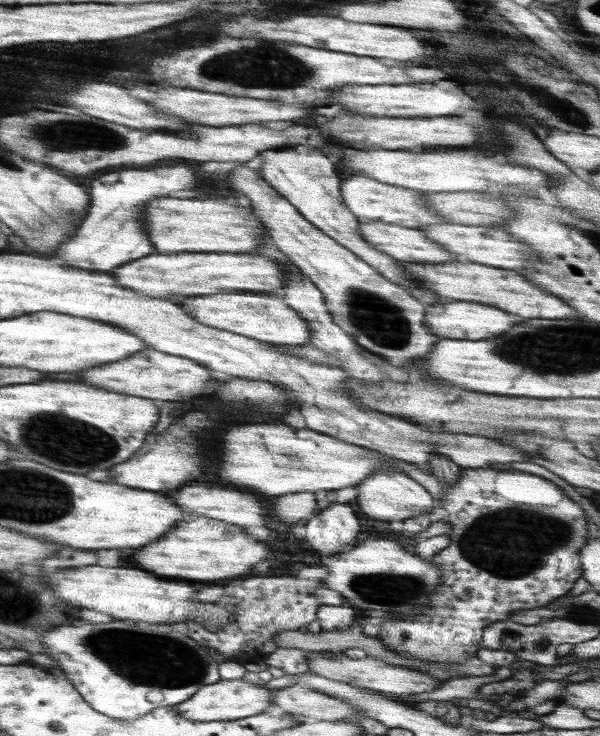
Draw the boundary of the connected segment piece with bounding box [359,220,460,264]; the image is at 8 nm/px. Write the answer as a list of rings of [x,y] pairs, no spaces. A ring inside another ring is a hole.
[[[375,220],[362,224],[360,233],[368,243],[376,249],[406,262],[460,262],[460,256],[452,254],[442,245],[432,241],[424,231],[415,228],[402,228],[398,224],[386,224],[382,220]]]

